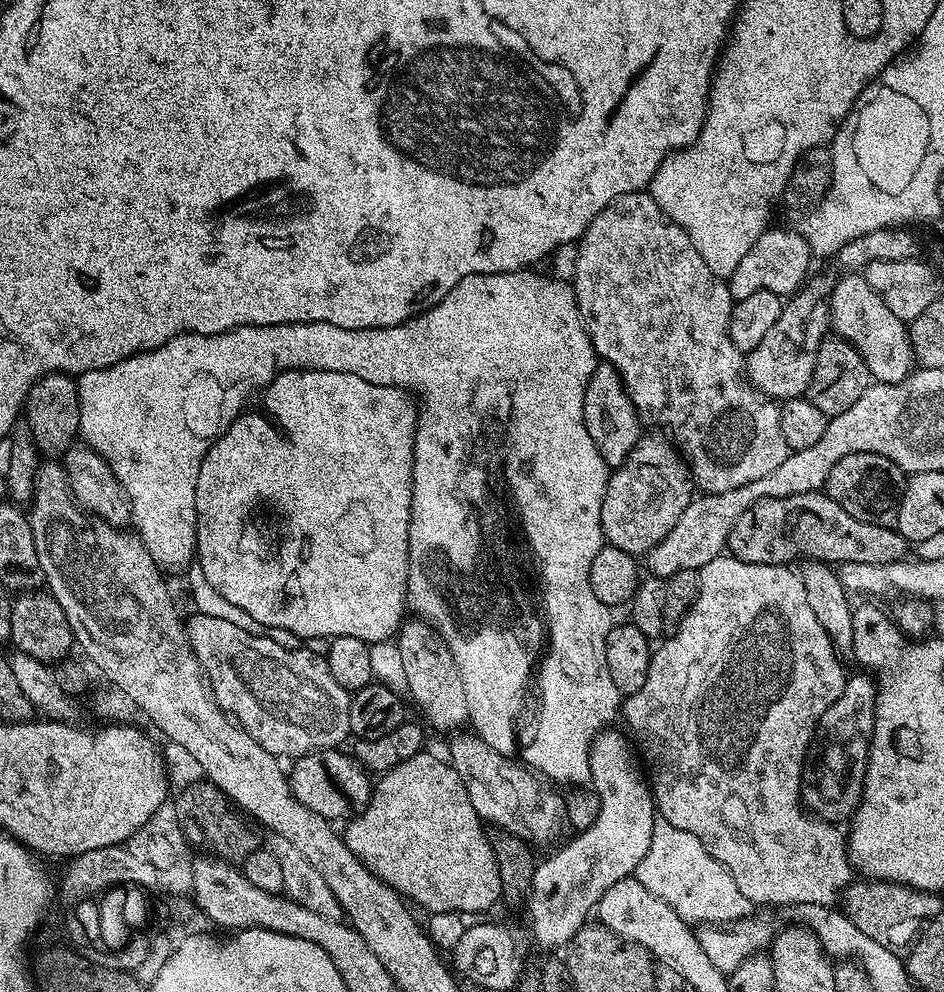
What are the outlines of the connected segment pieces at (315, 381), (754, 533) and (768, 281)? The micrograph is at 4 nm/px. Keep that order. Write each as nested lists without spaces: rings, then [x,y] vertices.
[[[306,368],[303,370],[293,370],[291,372],[281,372],[267,388],[263,389],[264,408],[268,411],[268,416],[263,416],[260,412],[245,411],[231,424],[222,435],[210,446],[210,450],[204,456],[202,466],[198,470],[198,482],[196,483],[196,555],[195,563],[206,574],[210,586],[240,609],[246,610],[250,618],[264,624],[265,629],[281,628],[290,630],[294,635],[299,636],[301,641],[307,642],[310,638],[329,638],[334,636],[349,636],[364,640],[369,646],[377,644],[379,640],[392,640],[400,631],[401,624],[405,623],[406,605],[408,602],[408,539],[410,538],[410,514],[412,513],[412,455],[414,454],[414,438],[416,437],[416,421],[418,419],[418,404],[407,391],[401,388],[387,388],[374,382],[366,382],[358,374],[349,372],[335,372],[334,370],[314,370]]]
[[[821,490],[794,494],[786,498],[762,498],[758,502],[754,502],[754,506],[746,509],[738,518],[738,522],[734,522],[728,535],[727,551],[731,555],[737,556],[742,562],[751,564],[791,565],[796,562],[792,560],[798,559],[799,556],[808,556],[804,558],[812,562],[823,562],[829,566],[849,564],[850,562],[892,564],[895,560],[905,559],[909,555],[910,544],[896,531],[895,527],[887,528],[870,522],[862,522],[858,518],[846,514],[846,510],[842,510],[842,506],[838,506],[838,502],[834,502],[834,498],[830,498],[827,492]]]
[[[769,226],[761,236],[756,239],[754,246],[738,262],[737,269],[732,276],[727,277],[726,283],[733,301],[750,298],[750,294],[758,294],[758,290],[772,292],[781,298],[791,297],[800,291],[809,279],[808,267],[814,261],[814,253],[806,238],[799,231],[787,232],[784,228]]]

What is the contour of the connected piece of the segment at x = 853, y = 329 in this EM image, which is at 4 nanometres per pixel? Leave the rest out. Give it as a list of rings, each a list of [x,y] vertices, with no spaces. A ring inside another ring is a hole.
[[[848,274],[845,280],[831,285],[828,298],[830,328],[841,340],[855,346],[868,367],[868,375],[881,384],[897,384],[914,371],[912,343],[905,321],[890,311],[890,306],[878,298],[870,282],[862,274]]]

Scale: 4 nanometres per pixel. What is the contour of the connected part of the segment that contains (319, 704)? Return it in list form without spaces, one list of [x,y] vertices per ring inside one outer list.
[[[201,612],[192,614],[189,619],[187,617],[186,631],[218,706],[241,724],[262,750],[270,750],[270,754],[277,758],[295,758],[308,752],[320,752],[323,748],[340,748],[343,740],[349,739],[352,697],[338,686],[338,682],[334,682],[334,674],[330,674],[325,657],[314,654],[307,646],[286,650],[286,646],[270,642],[267,634],[246,634],[246,630],[225,622],[223,618],[210,618],[210,614]]]

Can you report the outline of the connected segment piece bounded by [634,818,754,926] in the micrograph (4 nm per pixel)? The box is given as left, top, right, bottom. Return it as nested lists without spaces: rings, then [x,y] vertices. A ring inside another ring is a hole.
[[[659,818],[654,822],[650,848],[637,866],[634,877],[692,926],[727,926],[754,912],[746,894],[738,890],[738,882],[730,878],[726,869],[704,849],[694,834],[678,830],[678,826],[670,826],[670,822]]]

